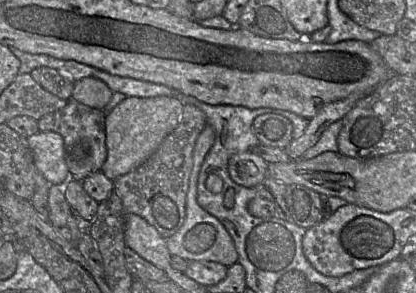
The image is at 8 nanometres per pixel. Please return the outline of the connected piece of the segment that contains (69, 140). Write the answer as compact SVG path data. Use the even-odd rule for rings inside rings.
M70 99L64 108L37 120L39 132L52 131L63 137L70 179L82 182L86 177L101 170L107 157L105 118L106 113L103 110Z

